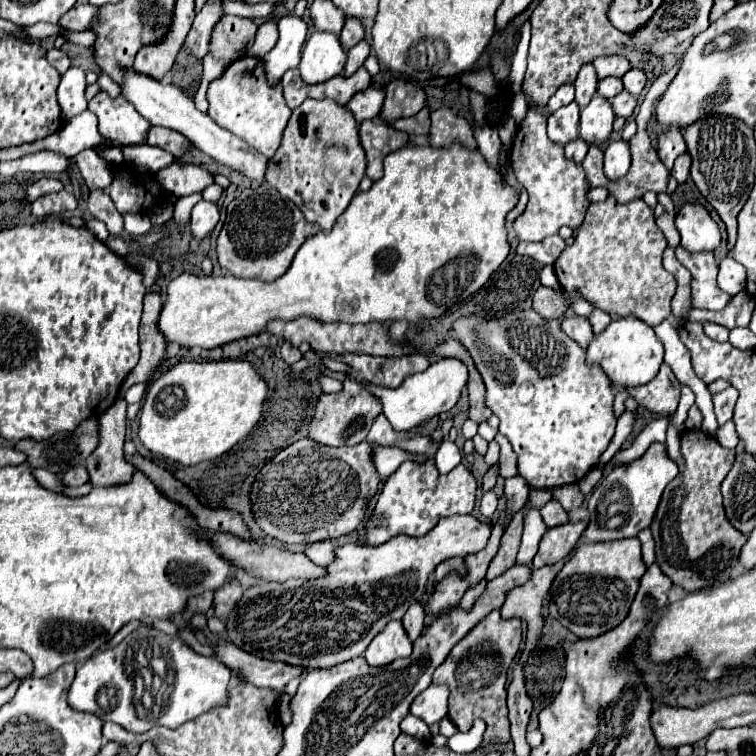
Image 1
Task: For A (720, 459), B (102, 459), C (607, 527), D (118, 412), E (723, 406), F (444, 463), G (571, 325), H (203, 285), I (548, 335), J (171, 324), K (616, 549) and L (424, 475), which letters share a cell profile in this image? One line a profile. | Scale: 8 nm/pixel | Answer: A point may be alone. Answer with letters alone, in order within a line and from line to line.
A
B D
C
E
F
G
H J
I
K
L

